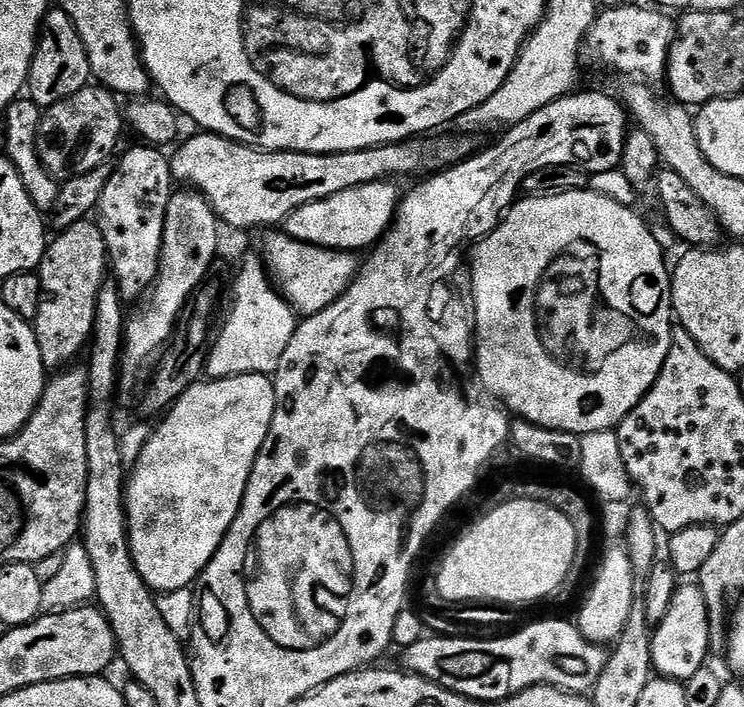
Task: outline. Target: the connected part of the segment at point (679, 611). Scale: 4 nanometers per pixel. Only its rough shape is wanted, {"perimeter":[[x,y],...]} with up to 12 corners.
{"perimeter":[[681,583],[652,634],[653,669],[689,680],[709,663],[710,614]]}

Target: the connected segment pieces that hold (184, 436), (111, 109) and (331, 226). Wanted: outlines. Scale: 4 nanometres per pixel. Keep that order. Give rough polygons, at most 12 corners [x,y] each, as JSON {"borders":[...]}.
{"borders":[[[272,376],[197,382],[126,480],[153,593],[183,593],[244,501]],[[89,86],[43,109],[36,145],[63,182],[109,163],[121,101]],[[376,180],[288,215],[296,240],[339,252],[371,249],[398,211]]]}

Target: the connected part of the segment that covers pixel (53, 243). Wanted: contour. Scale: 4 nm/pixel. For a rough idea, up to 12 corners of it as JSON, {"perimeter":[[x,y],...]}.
{"perimeter":[[91,219],[57,231],[38,269],[34,321],[45,369],[92,339],[109,271]]}

